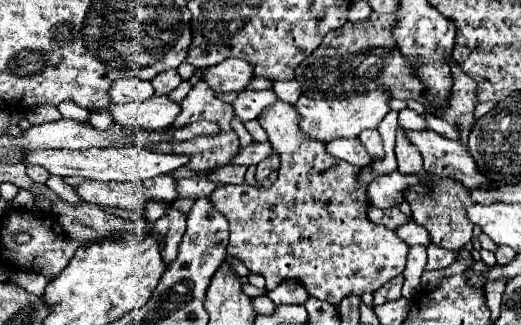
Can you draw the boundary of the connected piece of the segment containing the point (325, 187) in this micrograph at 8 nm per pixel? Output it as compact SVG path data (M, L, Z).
M277 101L269 105L259 115L259 123L267 131L273 149L279 151L279 157L281 157L279 179L269 189L249 187L247 183L223 185L209 195L215 209L223 213L229 221L231 239L227 245L227 253L241 259L249 271L259 275L263 271L267 277L271 277L271 279L265 279L267 291L275 289L285 279L295 279L309 293L323 293L313 297L329 301L333 305L337 305L347 295L373 293L379 287L383 287L387 281L391 281L393 277L401 275L401 271L405 269L405 257L407 257L409 245L401 241L393 231L381 225L373 225L367 219L366 213L372 204L365 189L355 187L359 167L331 157L325 151L325 143L305 137L299 131L299 115L289 103Z

